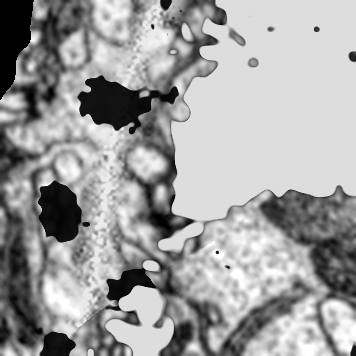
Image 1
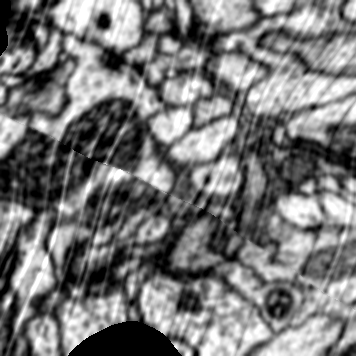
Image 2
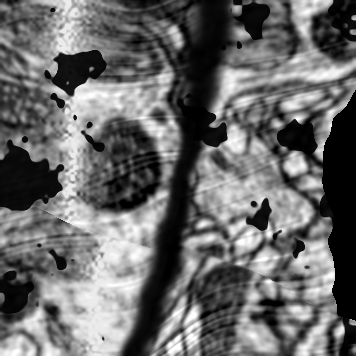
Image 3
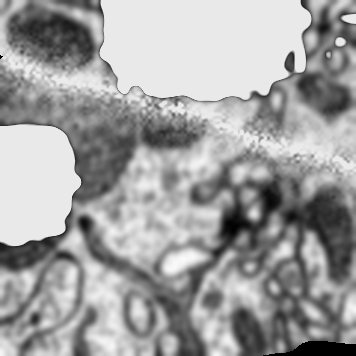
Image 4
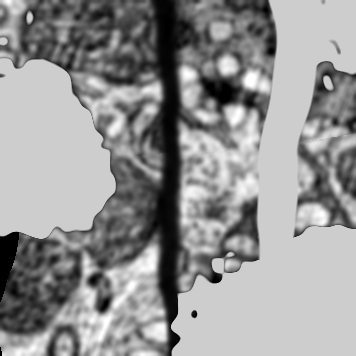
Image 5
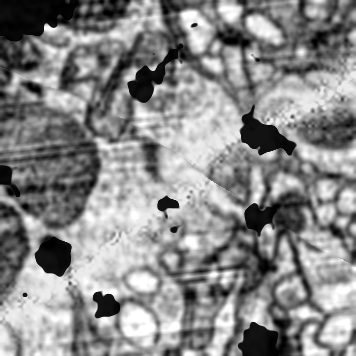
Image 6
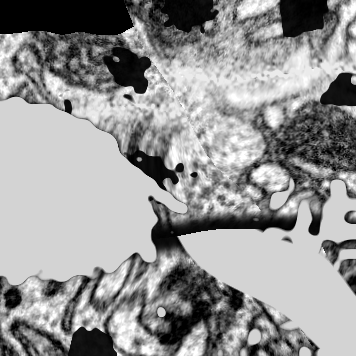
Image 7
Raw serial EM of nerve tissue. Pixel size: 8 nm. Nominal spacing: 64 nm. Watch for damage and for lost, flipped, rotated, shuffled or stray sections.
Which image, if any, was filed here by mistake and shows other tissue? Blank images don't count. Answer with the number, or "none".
2

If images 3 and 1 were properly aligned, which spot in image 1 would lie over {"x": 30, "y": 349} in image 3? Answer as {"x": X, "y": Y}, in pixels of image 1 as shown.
{"x": 322, "y": 307}

